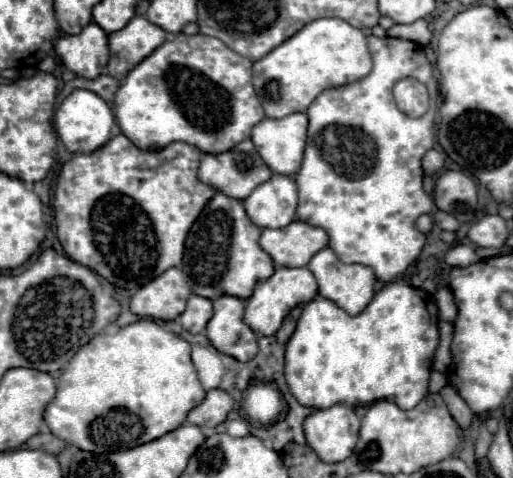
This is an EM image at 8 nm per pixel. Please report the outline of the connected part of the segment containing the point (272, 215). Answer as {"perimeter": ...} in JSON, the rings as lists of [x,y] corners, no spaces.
{"perimeter":[[[273,174],[243,200],[243,206],[259,228],[285,228],[295,218],[297,186],[291,176]]]}

